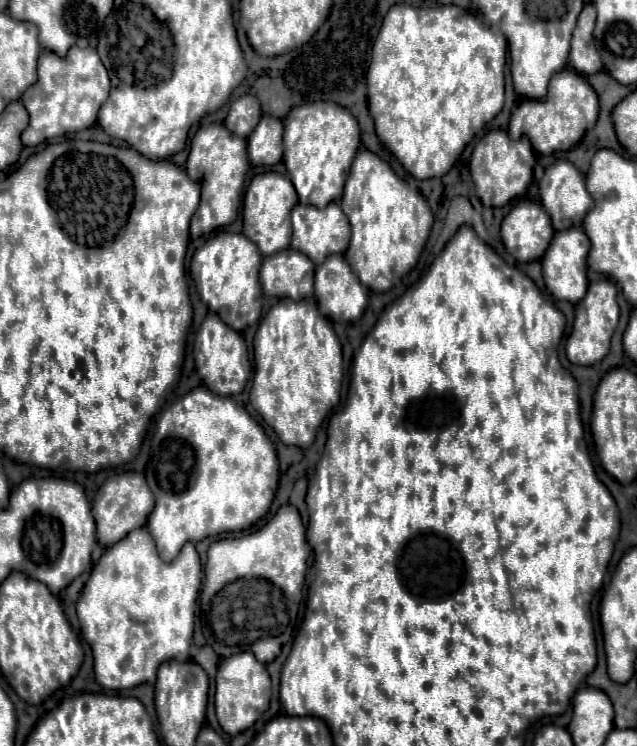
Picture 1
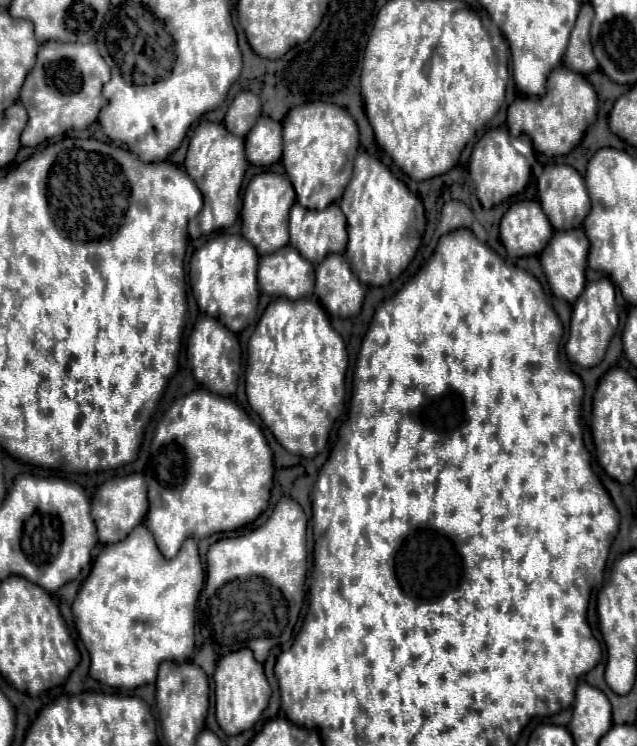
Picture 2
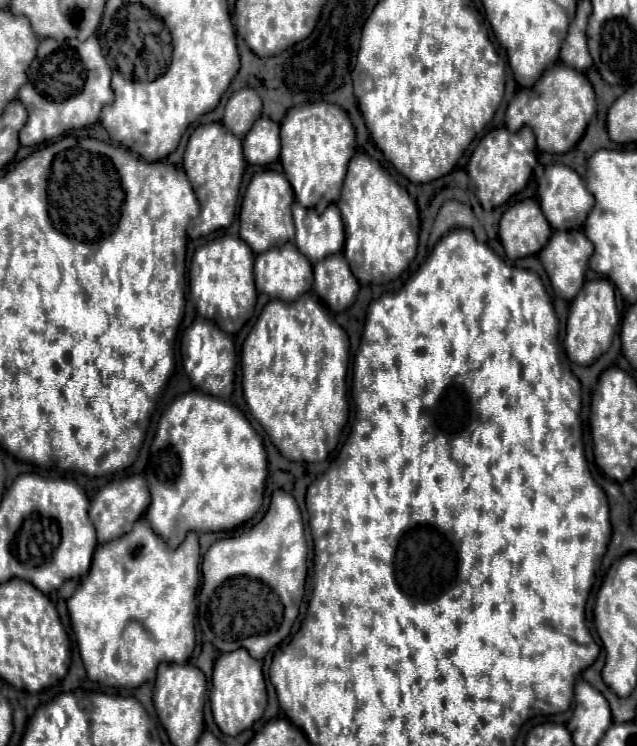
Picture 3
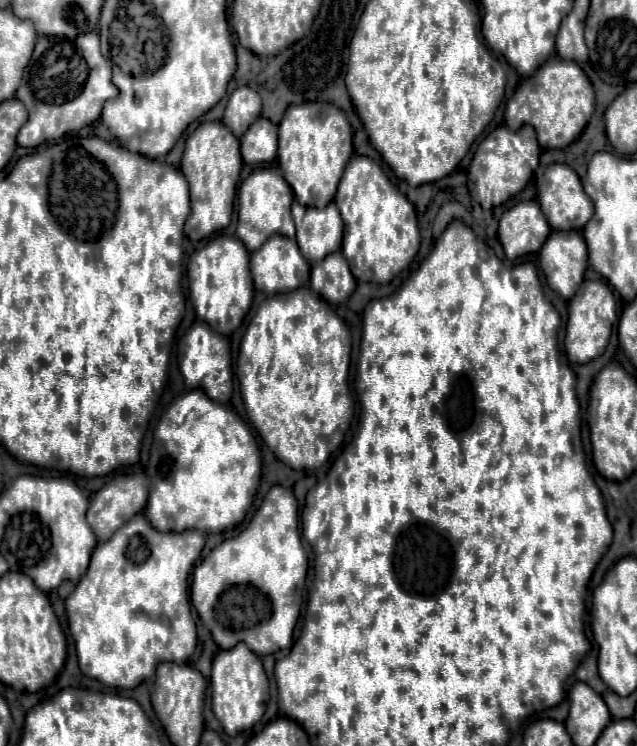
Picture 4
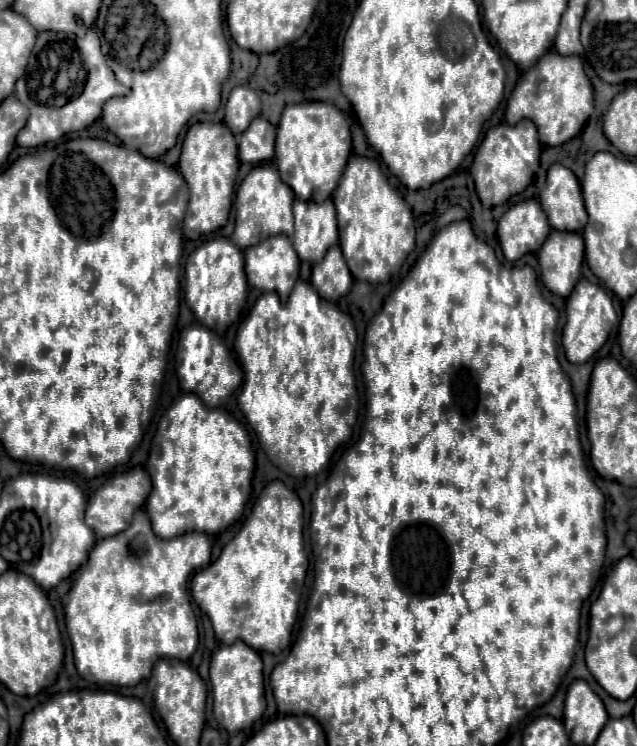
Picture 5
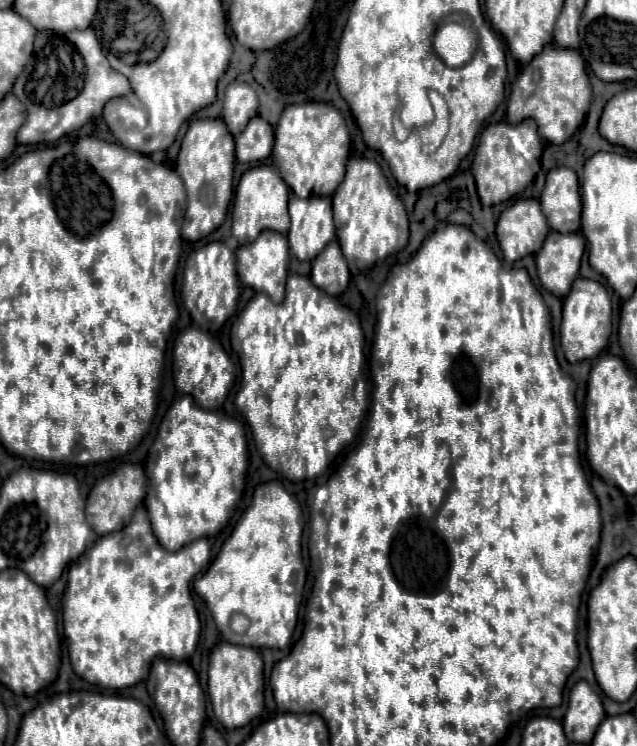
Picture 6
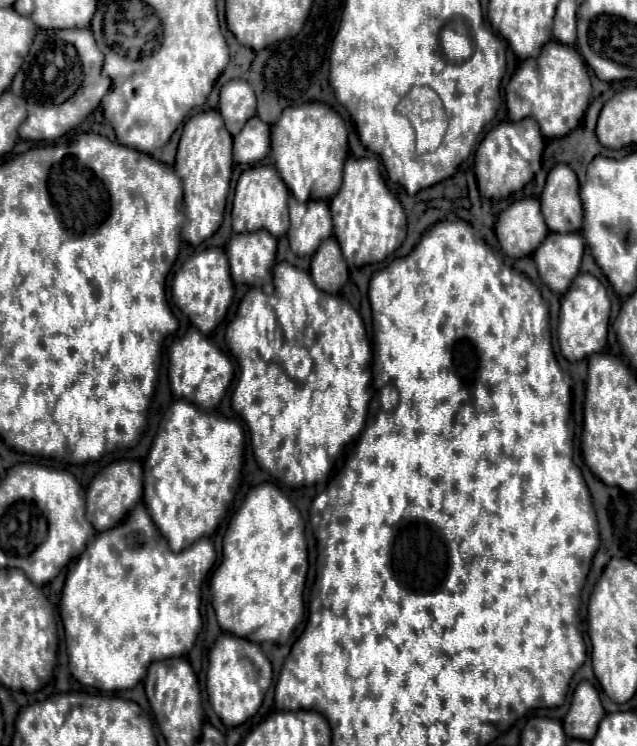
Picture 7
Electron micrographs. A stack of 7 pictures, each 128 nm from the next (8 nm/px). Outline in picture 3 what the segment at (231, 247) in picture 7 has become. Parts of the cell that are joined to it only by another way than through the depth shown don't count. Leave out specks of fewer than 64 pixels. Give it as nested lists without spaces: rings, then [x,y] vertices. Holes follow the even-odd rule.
[[[292,242],[272,246],[256,256],[254,262],[256,290],[278,300],[296,300],[312,288],[312,264],[296,252]]]

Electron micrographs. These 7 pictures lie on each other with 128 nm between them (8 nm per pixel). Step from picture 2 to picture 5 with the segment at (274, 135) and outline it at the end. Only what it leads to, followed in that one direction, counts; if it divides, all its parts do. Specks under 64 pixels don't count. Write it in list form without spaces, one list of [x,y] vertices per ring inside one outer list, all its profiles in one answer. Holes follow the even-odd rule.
[[[260,116],[252,120],[252,124],[240,136],[238,144],[240,162],[256,164],[270,160],[274,156],[274,138],[276,138],[276,128],[268,120]]]

